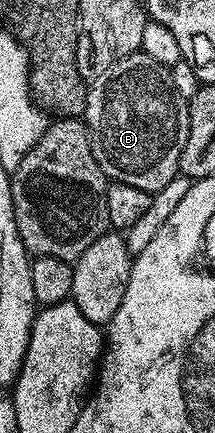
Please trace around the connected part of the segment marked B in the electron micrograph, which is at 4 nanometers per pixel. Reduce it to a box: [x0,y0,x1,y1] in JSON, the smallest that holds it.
[84,50,190,193]

